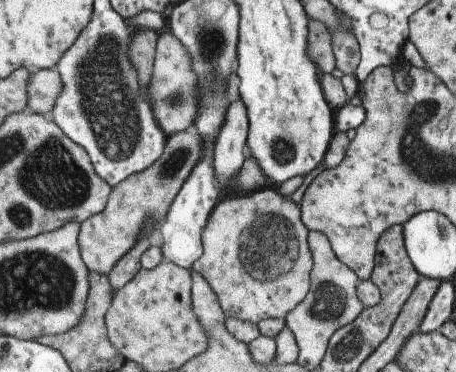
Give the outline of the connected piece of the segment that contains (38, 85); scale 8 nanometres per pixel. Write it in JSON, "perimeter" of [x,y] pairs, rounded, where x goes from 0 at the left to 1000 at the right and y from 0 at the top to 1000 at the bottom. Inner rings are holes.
{"perimeter":[[[116,183],[72,185],[61,218],[61,282],[72,304],[107,312],[136,247],[129,194]]]}

